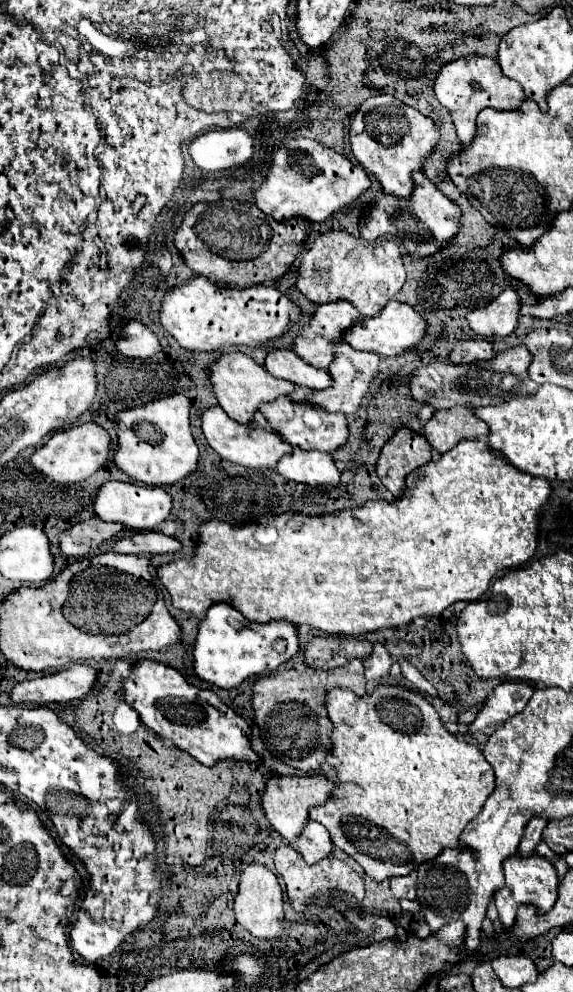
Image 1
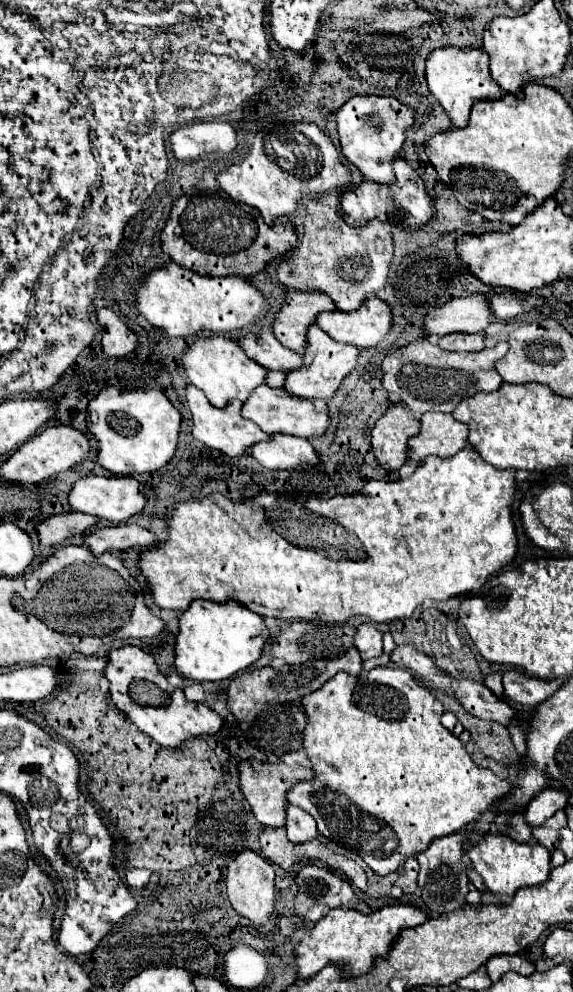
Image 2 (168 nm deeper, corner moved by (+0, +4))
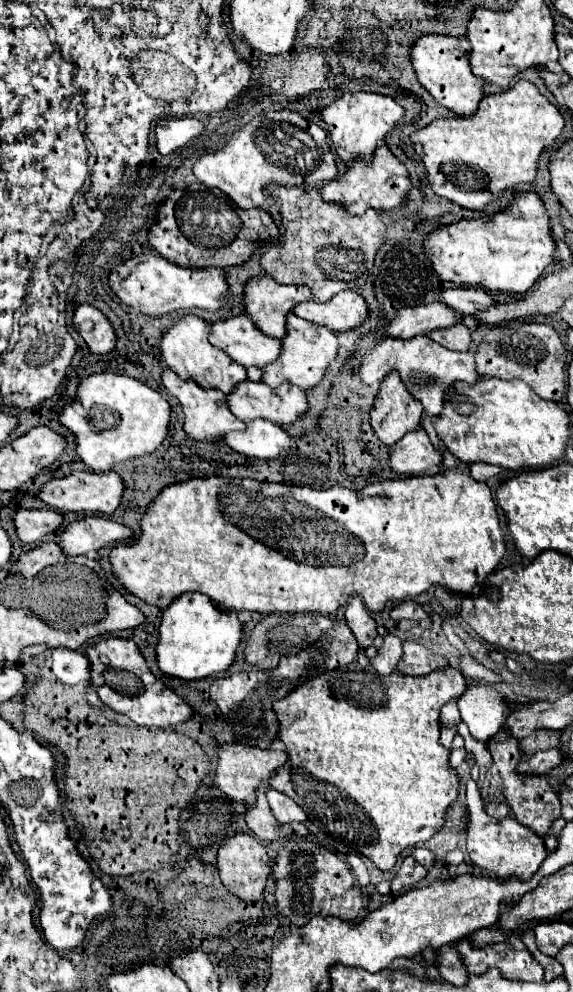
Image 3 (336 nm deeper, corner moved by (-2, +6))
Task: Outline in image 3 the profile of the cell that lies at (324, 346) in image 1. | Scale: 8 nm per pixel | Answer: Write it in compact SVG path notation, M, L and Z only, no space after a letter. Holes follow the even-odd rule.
M271 276L253 278L245 288L247 314L261 332L277 340L285 338L285 316L305 300L313 300L313 292L307 286L283 286Z

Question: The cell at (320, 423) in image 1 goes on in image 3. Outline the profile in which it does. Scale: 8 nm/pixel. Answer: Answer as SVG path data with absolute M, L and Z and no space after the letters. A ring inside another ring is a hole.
M251 380L239 384L239 388L235 388L235 392L227 396L227 400L231 404L231 412L243 422L263 418L287 426L297 422L309 410L307 394L303 390L273 390L263 382Z

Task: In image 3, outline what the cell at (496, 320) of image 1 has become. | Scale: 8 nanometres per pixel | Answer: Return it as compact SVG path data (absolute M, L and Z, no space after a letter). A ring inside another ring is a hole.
M431 302L421 306L401 308L387 328L387 336L395 338L413 338L417 334L431 334L439 328L449 328L459 324L463 316L455 312L445 302Z

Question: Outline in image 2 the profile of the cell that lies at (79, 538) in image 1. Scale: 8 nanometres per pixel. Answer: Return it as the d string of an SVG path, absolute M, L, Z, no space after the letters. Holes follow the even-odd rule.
M81 512L55 514L41 520L41 524L37 526L37 536L39 536L41 546L59 548L67 538L83 534L95 522L97 522L95 516L81 514Z

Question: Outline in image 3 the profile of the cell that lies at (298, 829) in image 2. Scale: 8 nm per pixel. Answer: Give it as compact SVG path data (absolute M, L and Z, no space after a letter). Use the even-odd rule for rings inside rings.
M273 788L267 790L267 800L271 806L273 816L281 822L281 824L291 824L291 822L307 822L307 814L303 812L303 808L299 808L291 798L283 796L281 792L275 792Z

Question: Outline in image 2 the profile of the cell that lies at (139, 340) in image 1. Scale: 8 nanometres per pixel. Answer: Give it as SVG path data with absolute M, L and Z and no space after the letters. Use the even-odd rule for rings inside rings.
M97 308L97 324L103 328L101 348L107 356L121 358L135 350L137 346L137 334L127 328L127 324L121 322L121 318L111 312L109 308Z

